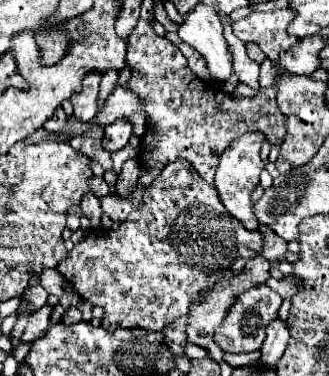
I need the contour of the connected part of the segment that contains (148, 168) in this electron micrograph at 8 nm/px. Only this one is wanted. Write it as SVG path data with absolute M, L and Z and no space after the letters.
M144 19L138 21L138 25L134 27L134 31L128 37L128 65L132 67L132 79L128 81L128 85L144 99L144 111L148 115L148 129L142 135L140 149L138 149L138 161L140 161L142 173L140 173L136 191L128 199L120 199L118 195L108 195L102 199L102 211L106 215L110 215L110 219L114 219L114 221L124 221L134 209L138 209L142 205L146 187L150 187L152 179L158 177L158 173L166 167L166 163L172 163L176 159L186 159L194 165L194 169L202 175L202 179L206 183L214 183L218 157L222 155L222 151L226 151L226 147L230 147L230 143L236 137L240 137L244 133L258 131L258 133L264 133L272 145L280 145L286 135L286 123L278 121L278 111L262 111L262 91L264 89L260 89L258 95L254 95L254 97L246 97L246 99L238 101L232 95L224 93L222 89L206 85L202 79L198 79L190 71L182 51L170 39L166 39L164 35L158 35L152 29L152 25Z

